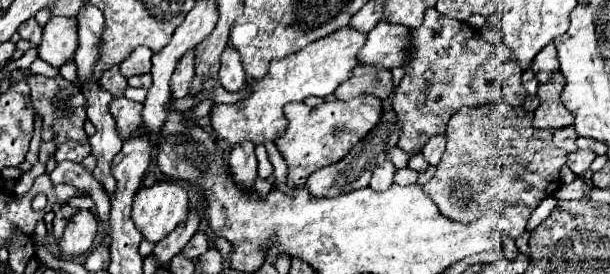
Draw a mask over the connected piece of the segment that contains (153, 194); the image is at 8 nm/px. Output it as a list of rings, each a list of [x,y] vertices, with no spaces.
[[[160,181],[142,187],[134,197],[132,219],[148,241],[162,241],[174,227],[184,221],[188,193],[178,181]]]

